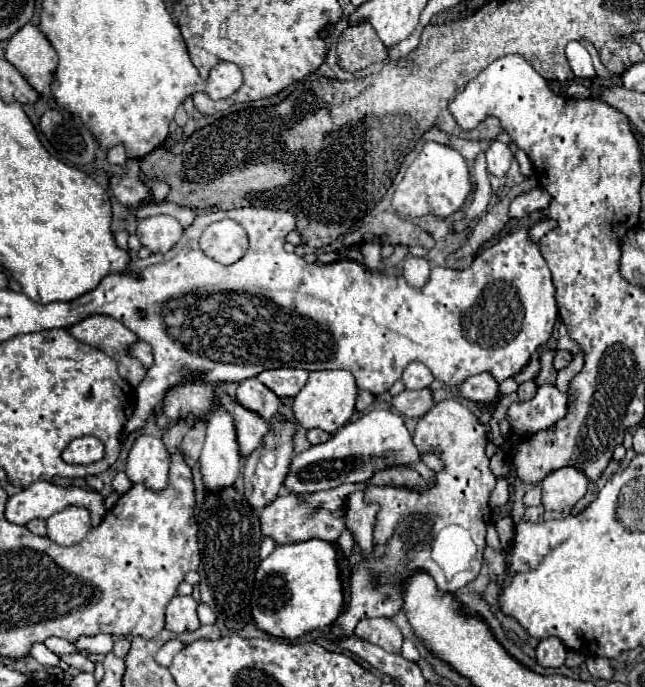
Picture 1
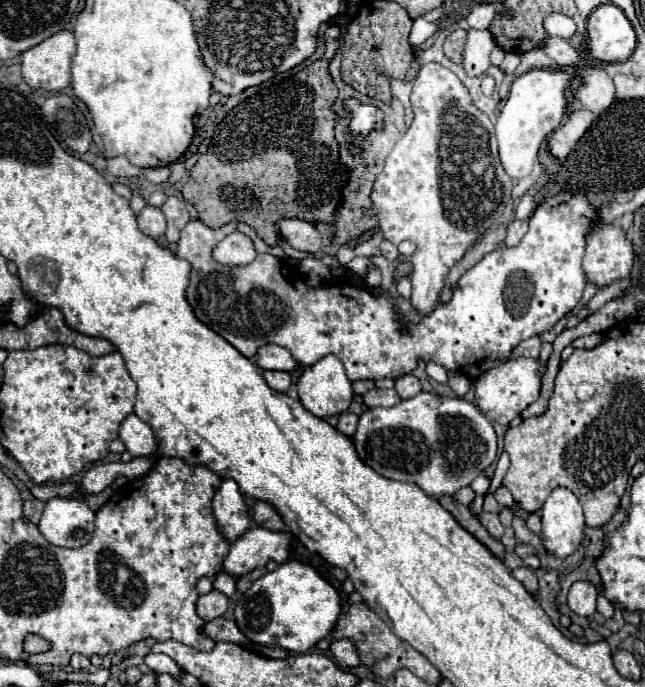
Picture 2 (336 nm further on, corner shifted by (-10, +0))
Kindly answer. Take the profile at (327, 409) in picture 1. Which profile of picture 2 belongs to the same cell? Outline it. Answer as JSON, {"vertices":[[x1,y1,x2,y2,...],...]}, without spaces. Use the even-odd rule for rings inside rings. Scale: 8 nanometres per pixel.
{"vertices":[[328,354,314,366,304,368,298,384,298,398,302,406,318,418,336,416,348,410,354,390,342,362]]}

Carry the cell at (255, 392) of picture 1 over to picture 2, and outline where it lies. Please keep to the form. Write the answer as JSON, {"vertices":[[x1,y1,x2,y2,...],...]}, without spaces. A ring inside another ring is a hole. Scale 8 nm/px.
{"vertices":[[266,370,266,372,262,372,262,376,264,376,266,384,268,384,272,390,276,390,276,392,286,392,286,390,290,388,290,384,292,384,292,380,290,380,290,374,288,374,288,372]]}

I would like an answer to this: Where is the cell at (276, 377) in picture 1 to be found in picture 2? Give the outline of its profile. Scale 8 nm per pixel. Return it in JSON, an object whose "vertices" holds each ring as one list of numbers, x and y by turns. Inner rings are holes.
{"vertices":[[268,344,268,346,262,346,256,356,254,356,254,362,262,368,262,370,278,370,278,372,294,372,298,368,296,360,292,358,292,354,282,348,282,346,276,346,276,344]]}

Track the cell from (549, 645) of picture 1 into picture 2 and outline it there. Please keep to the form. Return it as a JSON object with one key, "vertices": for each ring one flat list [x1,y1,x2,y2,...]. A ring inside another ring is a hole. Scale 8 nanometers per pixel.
{"vertices":[[574,582,568,592,568,606,574,614,590,618,596,612,598,590,590,582]]}

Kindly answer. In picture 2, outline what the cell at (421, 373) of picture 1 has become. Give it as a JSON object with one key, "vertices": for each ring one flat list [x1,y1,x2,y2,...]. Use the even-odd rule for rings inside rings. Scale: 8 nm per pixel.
{"vertices":[[406,374,406,376,400,376,396,380,396,392,400,394,400,398,406,400,406,398,412,398,418,392,422,392,422,384,420,384,420,380,416,376]]}

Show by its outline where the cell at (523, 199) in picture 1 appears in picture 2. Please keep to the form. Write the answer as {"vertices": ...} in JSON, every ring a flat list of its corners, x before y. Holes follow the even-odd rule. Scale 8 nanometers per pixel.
{"vertices":[[512,220,512,224,508,226,508,236,506,236,504,244,516,246,526,232,528,232,528,220]]}

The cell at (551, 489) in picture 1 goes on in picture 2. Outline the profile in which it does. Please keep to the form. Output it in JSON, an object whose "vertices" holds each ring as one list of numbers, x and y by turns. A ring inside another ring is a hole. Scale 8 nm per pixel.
{"vertices":[[556,488,544,502,540,538,546,550,558,558,570,556,584,538,584,512,568,488]]}

